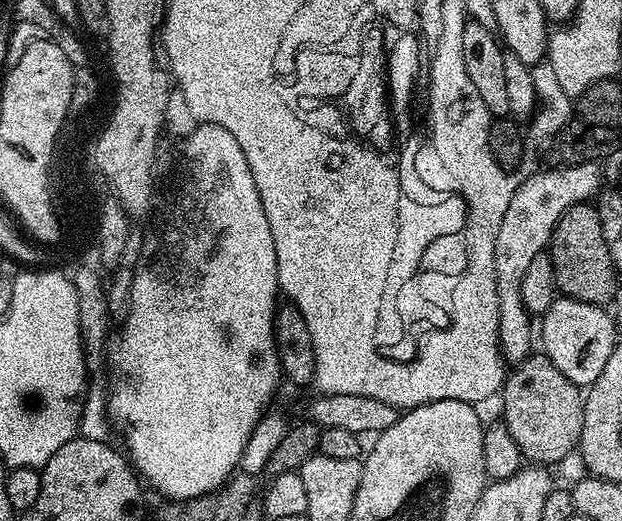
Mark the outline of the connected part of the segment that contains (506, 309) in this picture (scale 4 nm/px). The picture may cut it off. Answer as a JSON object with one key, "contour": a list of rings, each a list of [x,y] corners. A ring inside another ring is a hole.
{"contour":[[[585,162],[570,167],[547,167],[547,172],[538,172],[525,181],[519,183],[518,189],[512,194],[512,202],[508,202],[508,214],[504,214],[504,222],[500,222],[500,234],[496,234],[496,290],[498,291],[498,342],[502,359],[511,365],[517,366],[521,360],[531,355],[530,323],[532,317],[526,311],[524,298],[520,298],[520,282],[524,282],[524,270],[532,263],[536,254],[547,251],[550,235],[554,232],[556,222],[574,204],[590,202],[597,197],[602,184],[602,172],[594,162]]]}

